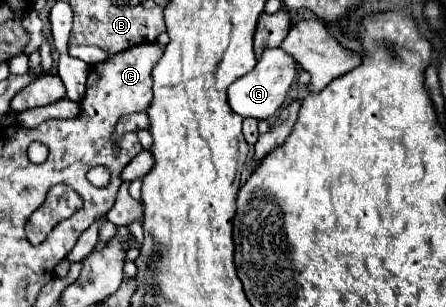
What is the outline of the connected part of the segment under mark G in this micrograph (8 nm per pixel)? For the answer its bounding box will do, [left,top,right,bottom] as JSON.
[229,48,297,120]

